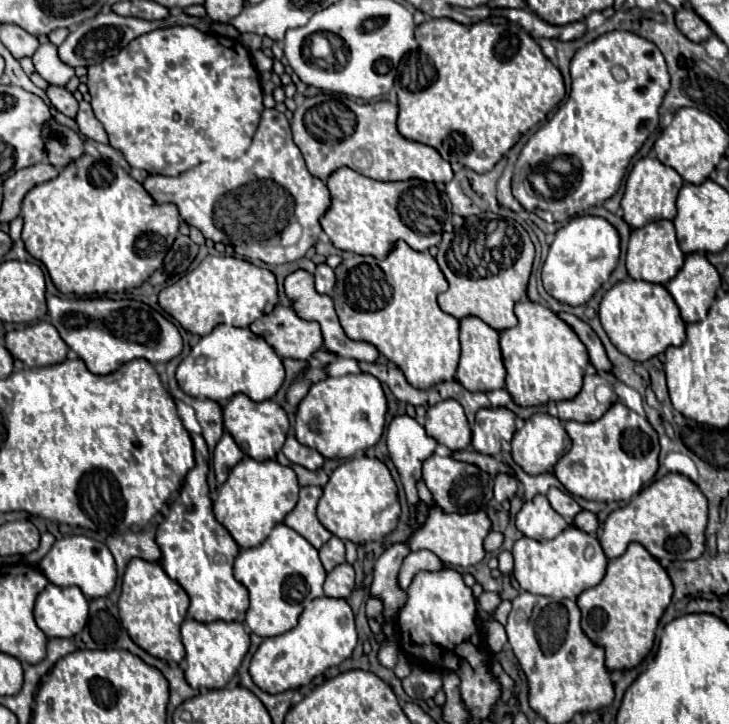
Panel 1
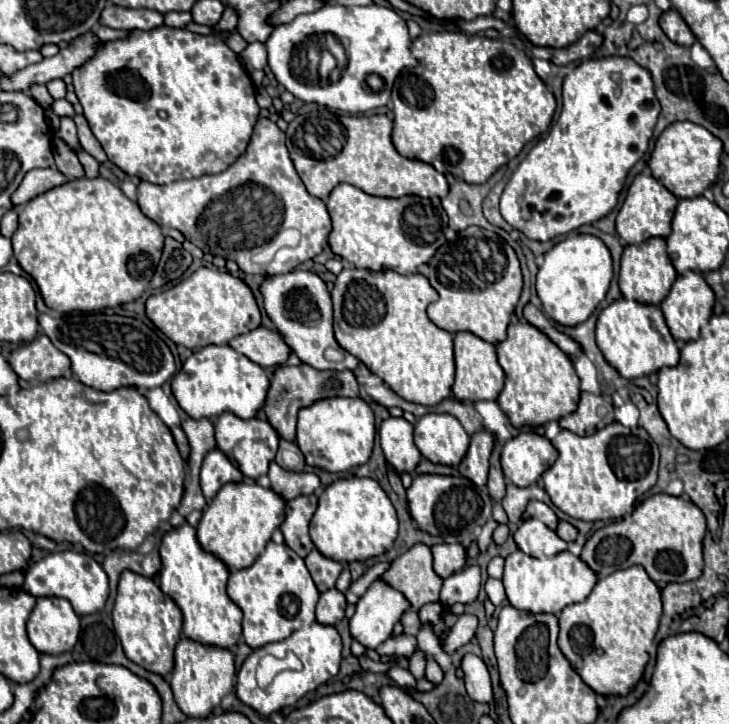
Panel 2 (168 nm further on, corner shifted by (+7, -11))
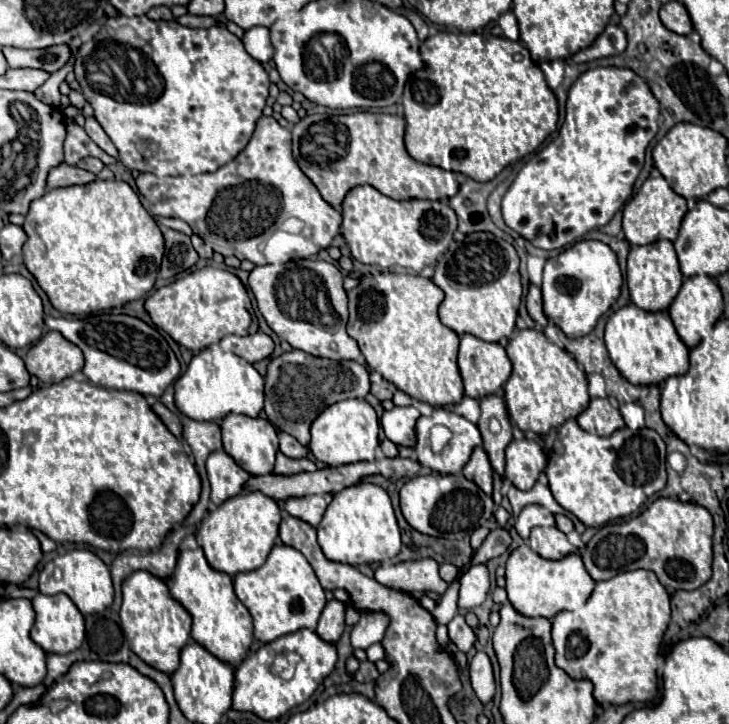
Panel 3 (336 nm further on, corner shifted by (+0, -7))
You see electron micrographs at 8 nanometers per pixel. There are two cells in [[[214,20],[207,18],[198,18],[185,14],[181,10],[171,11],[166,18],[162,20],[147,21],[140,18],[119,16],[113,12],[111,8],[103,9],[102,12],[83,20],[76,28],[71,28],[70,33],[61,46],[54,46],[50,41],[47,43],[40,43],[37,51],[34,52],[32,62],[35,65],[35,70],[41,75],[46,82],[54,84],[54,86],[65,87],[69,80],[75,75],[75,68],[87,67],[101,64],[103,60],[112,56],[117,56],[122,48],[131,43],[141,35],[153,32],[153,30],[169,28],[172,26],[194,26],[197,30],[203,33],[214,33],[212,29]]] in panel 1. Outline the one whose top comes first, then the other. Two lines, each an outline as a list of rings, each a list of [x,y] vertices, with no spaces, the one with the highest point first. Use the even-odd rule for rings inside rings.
[[[106,8],[92,18],[83,20],[76,28],[71,28],[69,36],[58,47],[59,58],[74,69],[81,66],[89,68],[89,66],[101,64],[103,60],[109,57],[117,56],[118,52],[121,52],[122,48],[126,48],[132,40],[141,35],[148,34],[148,32],[153,32],[153,30],[172,26],[194,26],[200,32],[214,33],[212,26],[215,23],[209,17],[198,18],[197,16],[185,14],[181,10],[171,11],[162,20],[147,21],[140,18],[119,16],[111,8]]]
[[[50,41],[40,43],[31,58],[36,72],[54,86],[65,87],[75,75],[74,68],[59,58],[58,46],[54,46]]]

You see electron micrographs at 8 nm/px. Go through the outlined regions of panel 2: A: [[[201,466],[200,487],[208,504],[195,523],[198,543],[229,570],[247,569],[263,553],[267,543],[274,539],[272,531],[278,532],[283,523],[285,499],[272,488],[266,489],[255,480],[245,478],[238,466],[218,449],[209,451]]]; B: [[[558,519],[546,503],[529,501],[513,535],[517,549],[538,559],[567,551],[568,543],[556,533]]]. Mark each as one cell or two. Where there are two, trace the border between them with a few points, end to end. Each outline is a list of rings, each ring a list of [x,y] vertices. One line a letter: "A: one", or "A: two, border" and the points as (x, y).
A: two, border (245, 479), (239, 482), (228, 482), (208, 503)
B: two, border (521, 520), (525, 518), (538, 518), (549, 528), (555, 530)

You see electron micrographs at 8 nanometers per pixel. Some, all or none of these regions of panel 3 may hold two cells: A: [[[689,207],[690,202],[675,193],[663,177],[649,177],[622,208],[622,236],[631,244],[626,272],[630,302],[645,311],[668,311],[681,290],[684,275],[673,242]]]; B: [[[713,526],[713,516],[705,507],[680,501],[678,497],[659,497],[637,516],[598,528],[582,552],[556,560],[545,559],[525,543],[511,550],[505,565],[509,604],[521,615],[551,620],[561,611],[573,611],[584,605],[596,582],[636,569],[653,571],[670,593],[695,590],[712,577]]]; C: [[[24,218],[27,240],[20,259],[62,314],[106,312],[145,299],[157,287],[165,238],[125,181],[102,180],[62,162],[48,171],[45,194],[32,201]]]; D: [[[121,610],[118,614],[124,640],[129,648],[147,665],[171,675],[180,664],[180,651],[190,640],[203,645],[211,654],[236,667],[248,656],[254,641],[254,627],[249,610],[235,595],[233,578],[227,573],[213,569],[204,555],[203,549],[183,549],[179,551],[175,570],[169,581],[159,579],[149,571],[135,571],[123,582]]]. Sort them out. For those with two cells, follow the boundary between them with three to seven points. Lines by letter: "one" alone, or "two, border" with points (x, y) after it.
A: two, border (672, 242), (666, 238), (659, 238), (647, 244), (633, 244), (631, 246)
B: two, border (579, 553), (585, 569), (596, 581)
C: two, border (95, 177), (91, 182), (85, 184), (73, 184), (46, 190)
D: two, border (168, 581), (169, 593), (191, 617), (189, 632), (191, 638)

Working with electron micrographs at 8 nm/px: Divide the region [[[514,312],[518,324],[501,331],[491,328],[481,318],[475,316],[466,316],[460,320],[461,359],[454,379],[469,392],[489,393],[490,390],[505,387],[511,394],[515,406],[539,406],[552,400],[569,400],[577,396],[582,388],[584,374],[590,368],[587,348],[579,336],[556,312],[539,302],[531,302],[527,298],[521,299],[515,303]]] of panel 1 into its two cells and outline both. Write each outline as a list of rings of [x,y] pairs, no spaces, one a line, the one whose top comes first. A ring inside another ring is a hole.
[[[524,298],[514,305],[515,316],[518,324],[513,328],[500,331],[500,350],[502,352],[502,362],[506,371],[505,388],[514,400],[514,405],[523,407],[539,406],[549,403],[549,401],[569,400],[577,396],[582,388],[584,374],[590,368],[590,358],[587,348],[573,328],[564,322],[551,308],[543,306],[539,302],[531,302]]]
[[[466,316],[460,320],[461,359],[454,379],[457,379],[469,392],[489,393],[490,390],[504,388],[506,371],[500,350],[500,331],[485,324],[481,318]]]

